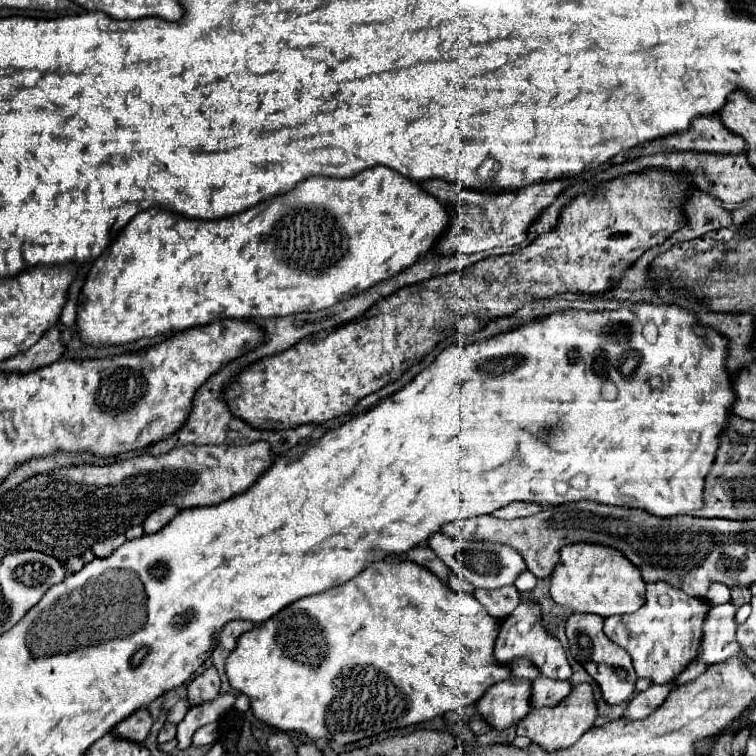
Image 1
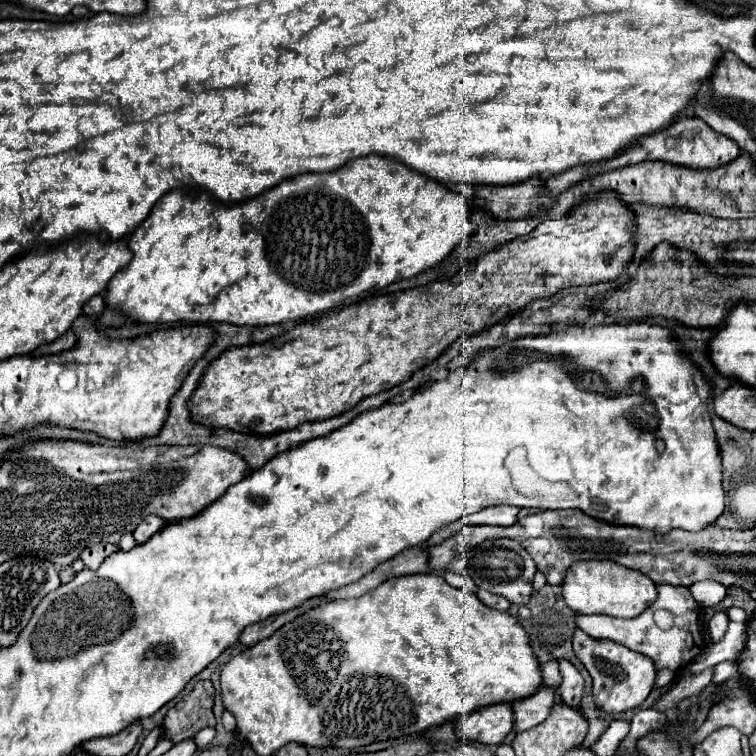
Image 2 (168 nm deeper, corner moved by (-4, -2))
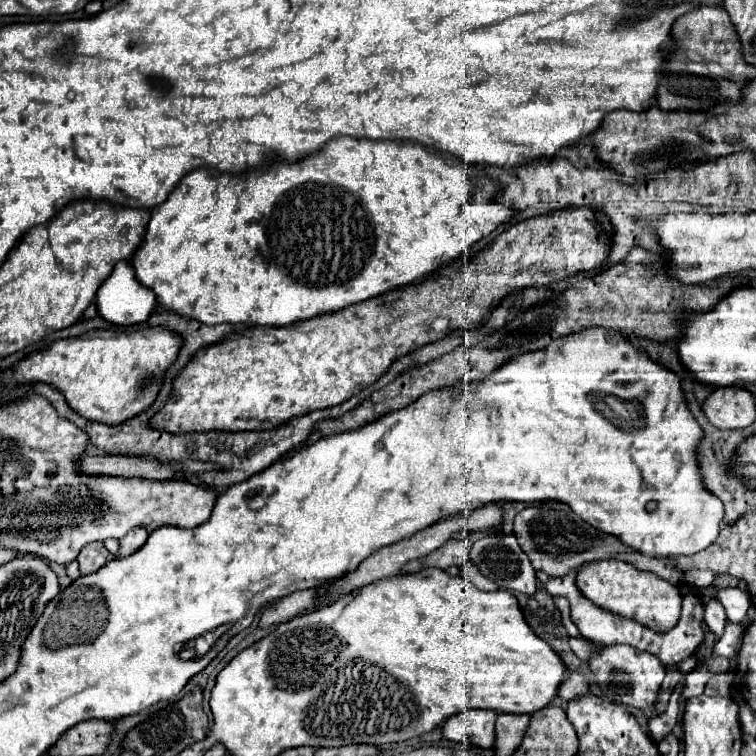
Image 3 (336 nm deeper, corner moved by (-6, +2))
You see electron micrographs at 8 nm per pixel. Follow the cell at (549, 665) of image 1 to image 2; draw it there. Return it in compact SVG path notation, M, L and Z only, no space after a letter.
M560 659L560 671L562 671L562 685L558 687L560 695L562 695L562 703L580 711L580 699L582 699L582 693L584 693L584 679L582 675L578 673L578 669L568 663L566 659Z

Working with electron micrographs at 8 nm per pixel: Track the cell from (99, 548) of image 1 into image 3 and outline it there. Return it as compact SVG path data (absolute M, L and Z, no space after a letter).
M94 541L94 543L88 543L86 547L82 547L80 555L78 555L78 563L80 563L80 573L82 575L88 575L88 573L94 573L98 571L100 567L104 567L110 559L110 553L108 549L104 547L104 543L100 541Z

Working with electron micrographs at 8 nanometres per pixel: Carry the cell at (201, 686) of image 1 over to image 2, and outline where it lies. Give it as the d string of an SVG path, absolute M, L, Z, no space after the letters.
M198 681L194 689L164 717L162 739L170 739L176 745L192 739L204 727L214 727L216 719L212 713L212 697L212 681Z

